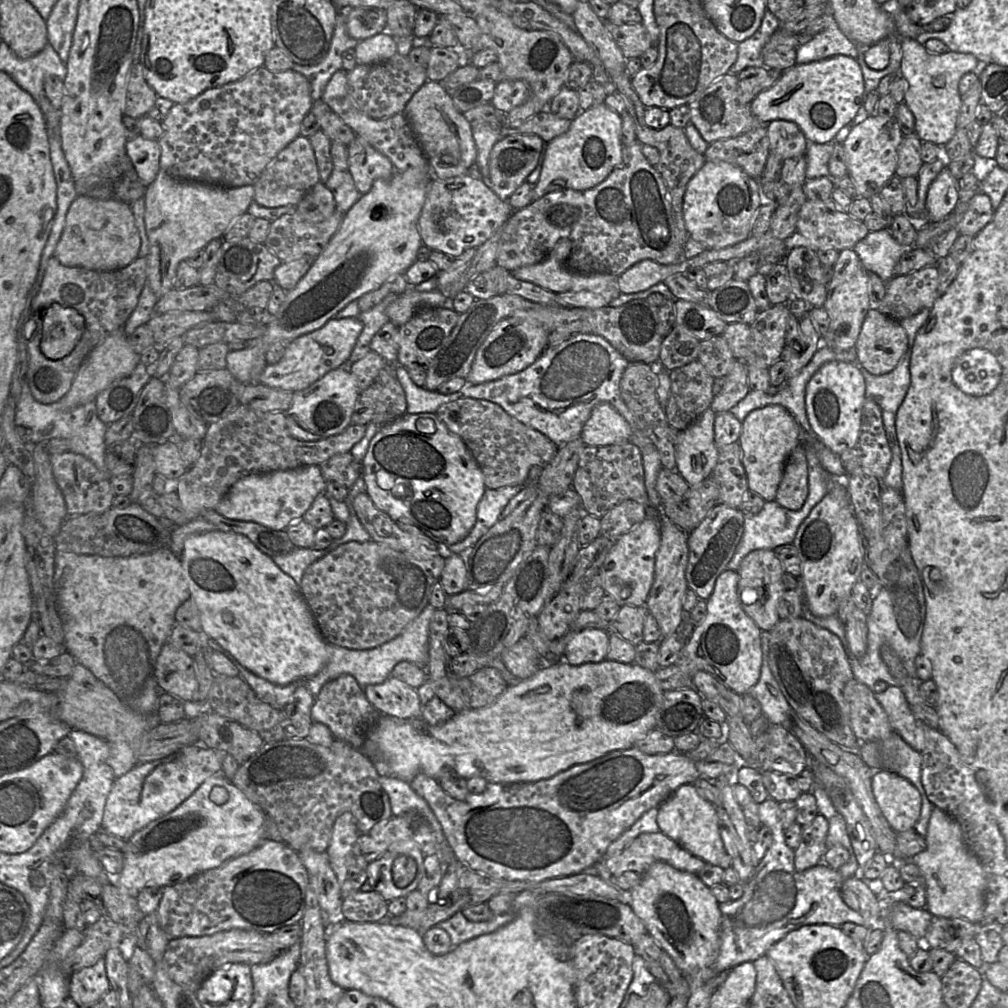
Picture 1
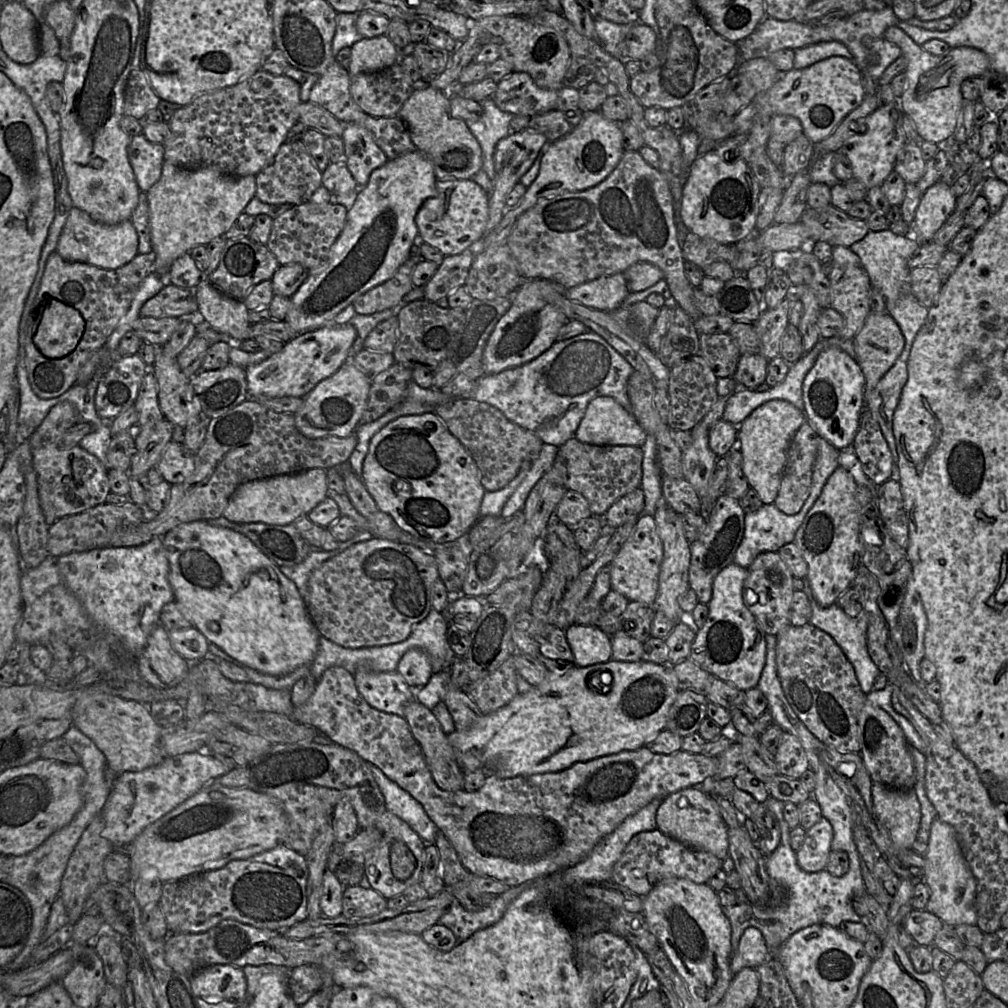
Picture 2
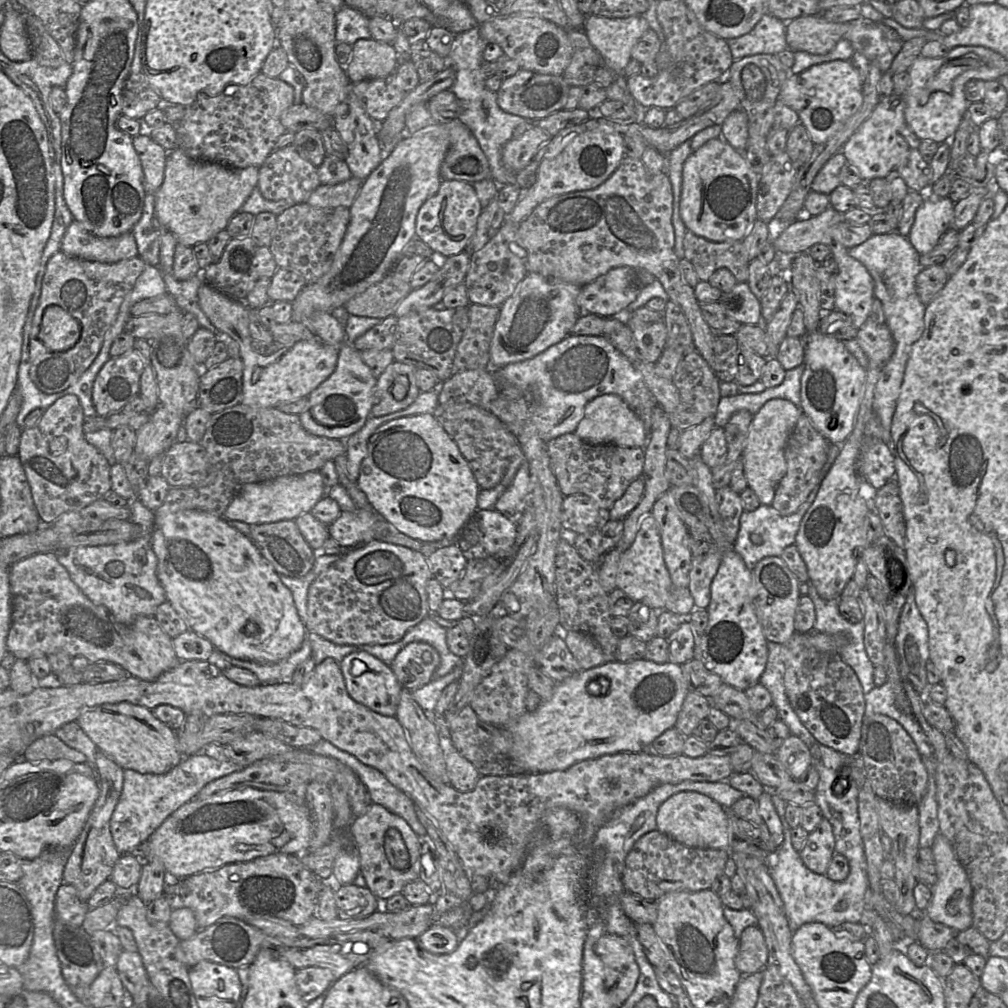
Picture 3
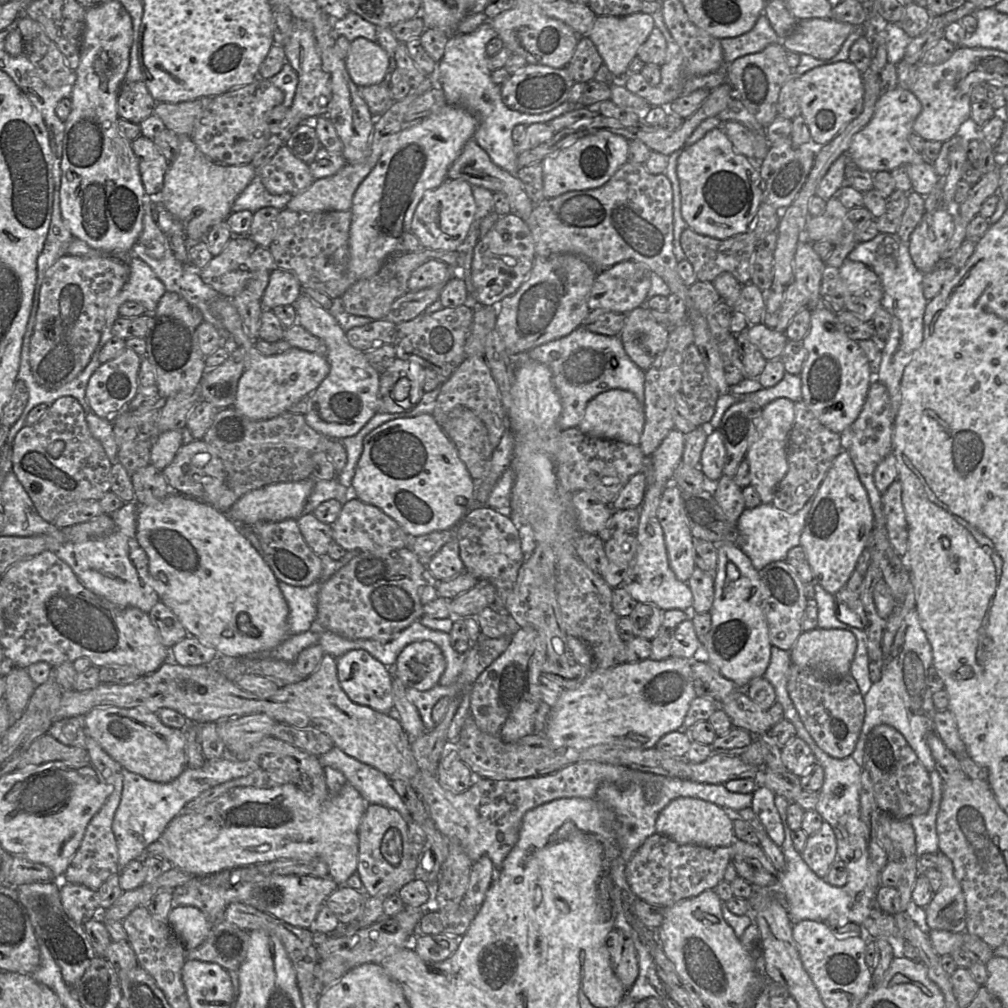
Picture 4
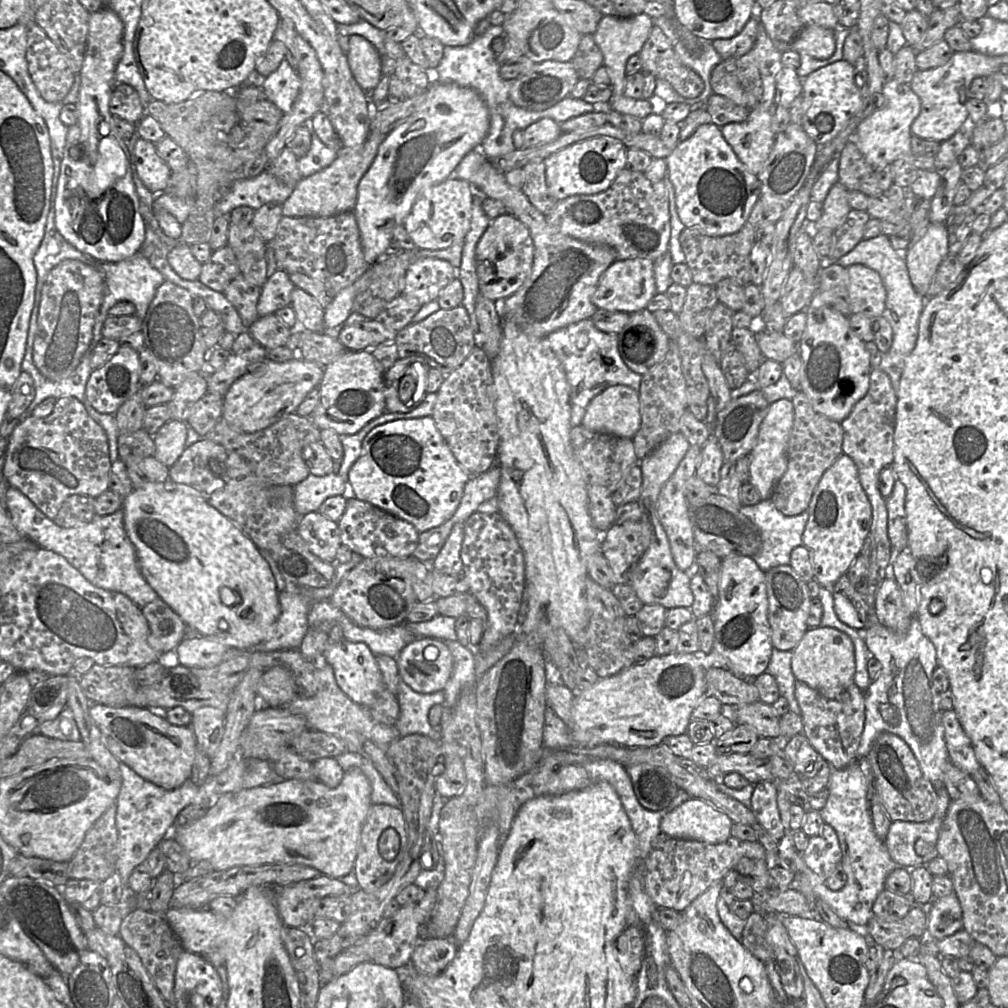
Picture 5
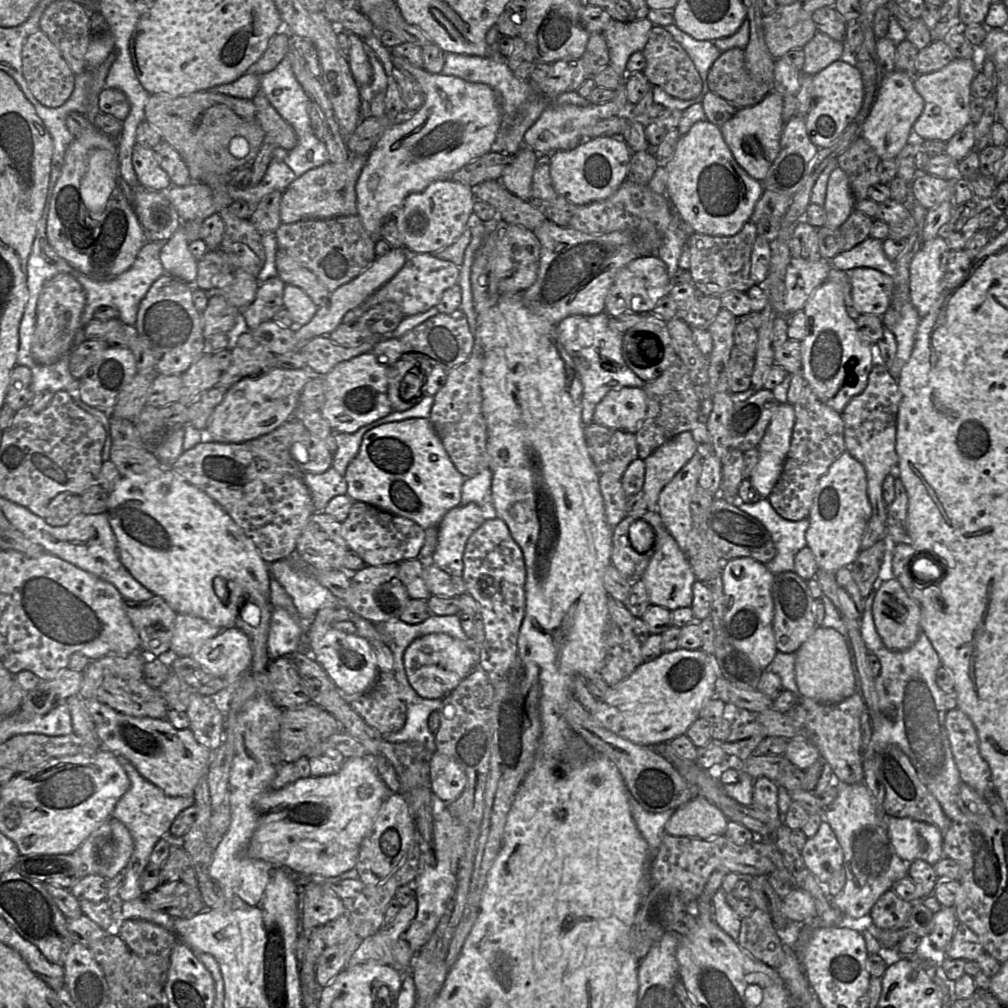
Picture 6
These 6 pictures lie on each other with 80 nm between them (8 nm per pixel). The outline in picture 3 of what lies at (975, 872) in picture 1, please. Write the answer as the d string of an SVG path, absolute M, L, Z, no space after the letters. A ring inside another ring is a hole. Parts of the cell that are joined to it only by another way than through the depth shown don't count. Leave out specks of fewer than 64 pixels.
M938 833L932 844L937 881L931 886L932 898L925 914L934 922L944 924L955 932L972 926L972 886L966 870L958 860L953 847L944 835Z

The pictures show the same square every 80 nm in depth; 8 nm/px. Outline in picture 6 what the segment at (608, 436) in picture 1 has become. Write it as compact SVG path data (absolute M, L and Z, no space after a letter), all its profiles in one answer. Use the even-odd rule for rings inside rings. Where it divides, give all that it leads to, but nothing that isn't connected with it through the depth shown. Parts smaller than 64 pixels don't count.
M624 386L609 391L596 405L593 423L635 434L643 425L646 411L643 387Z

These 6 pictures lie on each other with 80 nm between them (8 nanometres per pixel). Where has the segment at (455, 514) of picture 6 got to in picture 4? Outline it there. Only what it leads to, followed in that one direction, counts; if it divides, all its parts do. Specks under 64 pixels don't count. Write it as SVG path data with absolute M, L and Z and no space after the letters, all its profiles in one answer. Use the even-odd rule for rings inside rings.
M456 537L447 542L427 563L435 581L451 579L465 570Z

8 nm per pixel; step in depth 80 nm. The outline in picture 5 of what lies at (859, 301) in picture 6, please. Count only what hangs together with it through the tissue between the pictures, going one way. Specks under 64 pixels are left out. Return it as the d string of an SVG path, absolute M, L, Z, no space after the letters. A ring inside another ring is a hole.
M865 265L847 267L848 294L852 313L875 319L885 309L886 290L879 273Z

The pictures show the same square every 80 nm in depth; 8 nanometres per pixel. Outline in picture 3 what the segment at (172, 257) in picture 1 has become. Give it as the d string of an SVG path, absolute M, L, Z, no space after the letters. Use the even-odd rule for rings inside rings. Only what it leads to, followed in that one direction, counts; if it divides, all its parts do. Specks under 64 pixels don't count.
M176 147L167 154L164 181L154 195L156 220L162 228L175 235L179 244L193 247L199 243L207 243L218 232L227 228L230 219L238 213L258 185L258 176L259 167L231 168L216 162L196 160L182 148Z

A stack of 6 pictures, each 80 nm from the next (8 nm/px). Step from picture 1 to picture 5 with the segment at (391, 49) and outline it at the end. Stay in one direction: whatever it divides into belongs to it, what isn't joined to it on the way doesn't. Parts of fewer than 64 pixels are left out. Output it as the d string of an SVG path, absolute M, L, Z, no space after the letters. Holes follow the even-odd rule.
M359 35L349 37L347 60L358 85L367 93L374 90L382 77L382 60L377 49Z

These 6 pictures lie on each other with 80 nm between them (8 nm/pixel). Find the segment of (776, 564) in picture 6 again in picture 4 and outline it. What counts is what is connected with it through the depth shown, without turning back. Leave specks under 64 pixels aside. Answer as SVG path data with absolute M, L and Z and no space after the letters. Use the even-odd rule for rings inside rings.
M814 496L805 503L802 509L793 514L776 508L772 503L761 503L755 508L743 510L736 524L739 532L739 543L737 544L750 558L757 571L772 562L784 561L791 548L800 546L800 536L813 499Z

